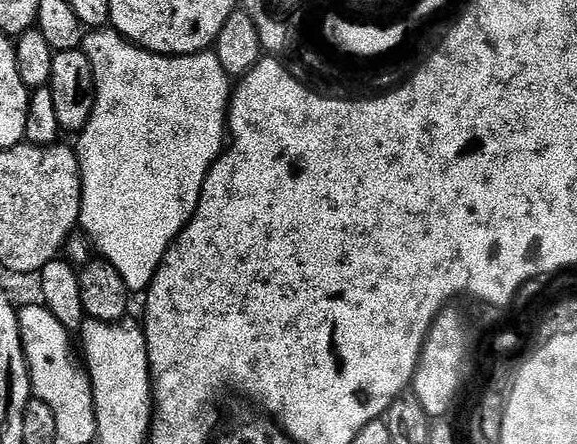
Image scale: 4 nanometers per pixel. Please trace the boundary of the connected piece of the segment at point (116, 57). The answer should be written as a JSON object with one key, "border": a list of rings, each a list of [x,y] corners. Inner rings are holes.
{"border":[[[94,29],[89,34],[88,53],[85,54],[84,63],[89,74],[90,71],[94,74],[94,103],[92,99],[92,106],[89,108],[84,130],[77,136],[77,138],[79,137],[78,147],[76,146],[78,174],[82,176],[82,211],[78,214],[78,221],[81,230],[86,230],[87,237],[102,250],[99,251],[101,258],[107,259],[116,269],[116,273],[120,273],[120,277],[124,277],[124,285],[128,290],[132,293],[138,293],[138,291],[142,293],[149,288],[150,282],[154,280],[154,275],[162,264],[163,257],[174,244],[174,240],[186,230],[187,223],[194,218],[196,214],[194,198],[205,187],[210,166],[217,161],[224,150],[224,135],[222,143],[221,133],[214,131],[214,122],[217,121],[221,111],[223,114],[224,100],[231,94],[232,83],[226,80],[228,72],[223,60],[219,59],[217,54],[157,55],[154,51],[146,51],[142,47],[134,46],[129,39],[122,38],[113,29],[105,33]]]}

